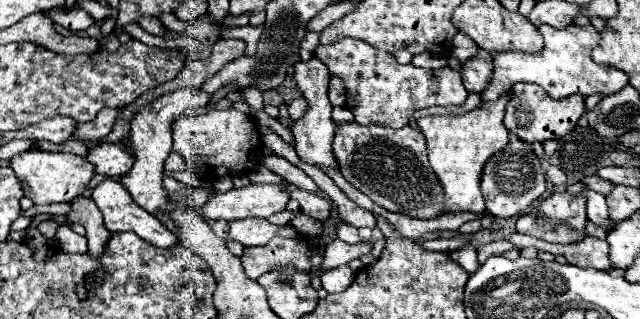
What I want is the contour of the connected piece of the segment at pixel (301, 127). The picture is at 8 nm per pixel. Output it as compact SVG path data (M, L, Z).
M312 57L310 61L298 61L294 65L294 79L296 79L302 95L308 99L308 111L304 113L302 119L296 121L296 127L292 127L292 133L296 139L296 153L304 163L310 163L316 167L332 167L338 171L340 167L336 163L336 157L332 155L332 139L334 139L336 127L334 127L334 121L330 117L332 105L328 101L330 73L322 61Z

